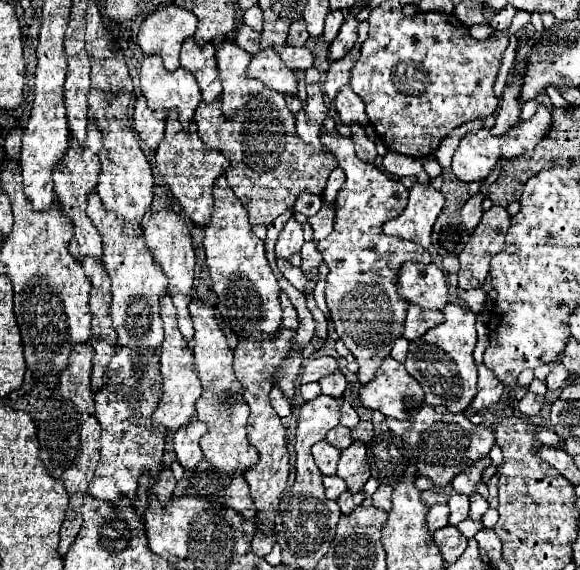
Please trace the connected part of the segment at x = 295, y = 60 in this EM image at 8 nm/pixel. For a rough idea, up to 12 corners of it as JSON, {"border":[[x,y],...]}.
{"border":[[281,48],[281,60],[291,68],[313,66],[309,48]]}

